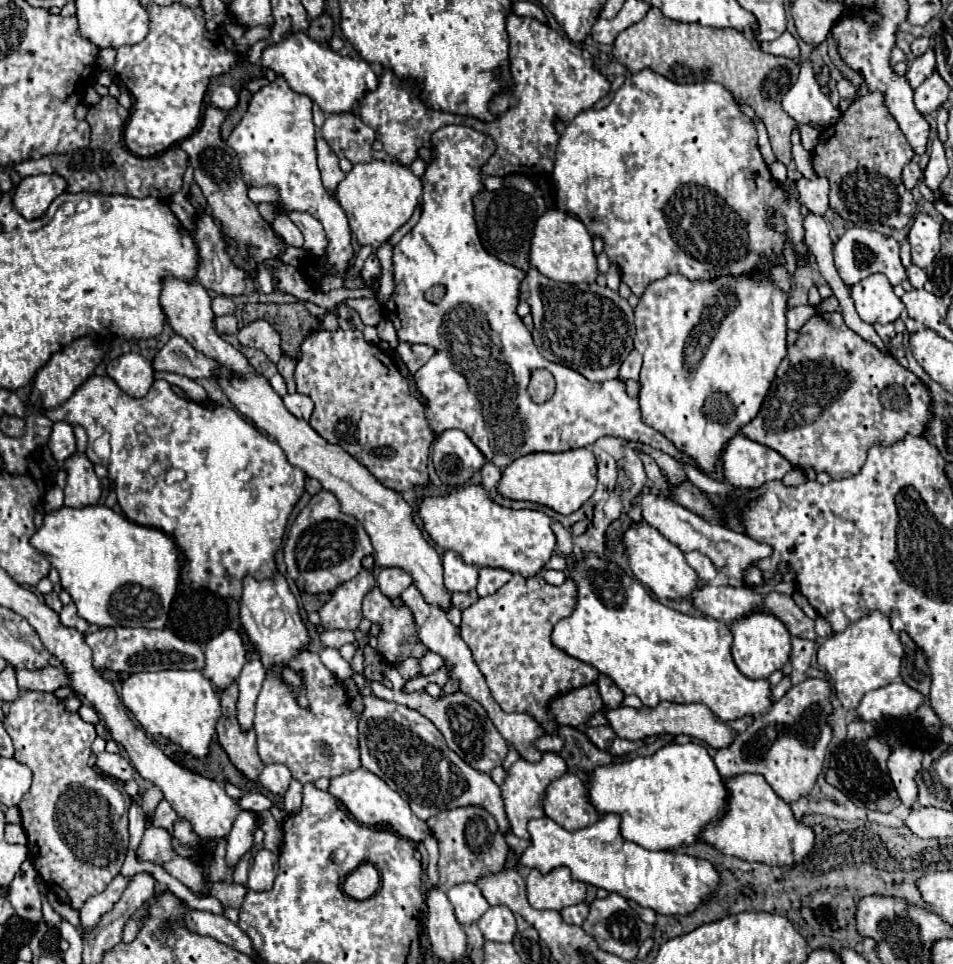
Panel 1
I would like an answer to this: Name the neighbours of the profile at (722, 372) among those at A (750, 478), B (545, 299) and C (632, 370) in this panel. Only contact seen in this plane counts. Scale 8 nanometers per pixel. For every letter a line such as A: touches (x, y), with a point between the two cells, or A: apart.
A: touches (723, 451)
B: touches (634, 327)
C: touches (641, 362)

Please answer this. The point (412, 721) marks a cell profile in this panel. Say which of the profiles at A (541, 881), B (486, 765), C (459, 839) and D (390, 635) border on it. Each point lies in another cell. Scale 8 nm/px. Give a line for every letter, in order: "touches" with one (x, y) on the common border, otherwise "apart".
A: apart
B: touches (438, 731)
C: touches (472, 805)
D: apart

